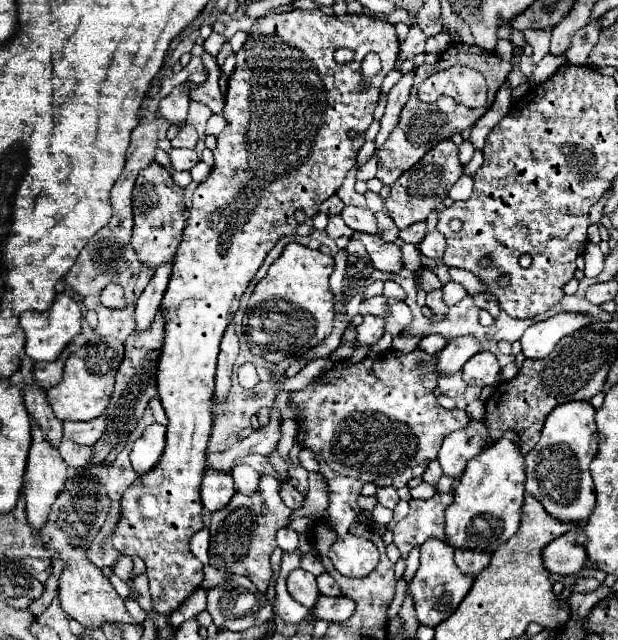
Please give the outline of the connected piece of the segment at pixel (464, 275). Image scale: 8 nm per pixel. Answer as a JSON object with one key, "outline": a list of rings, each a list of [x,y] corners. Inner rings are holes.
{"outline":[[[449,267],[449,275],[453,281],[461,283],[465,287],[465,291],[469,295],[475,295],[477,293],[483,293],[485,291],[485,285],[467,269],[459,269],[459,267]]]}

